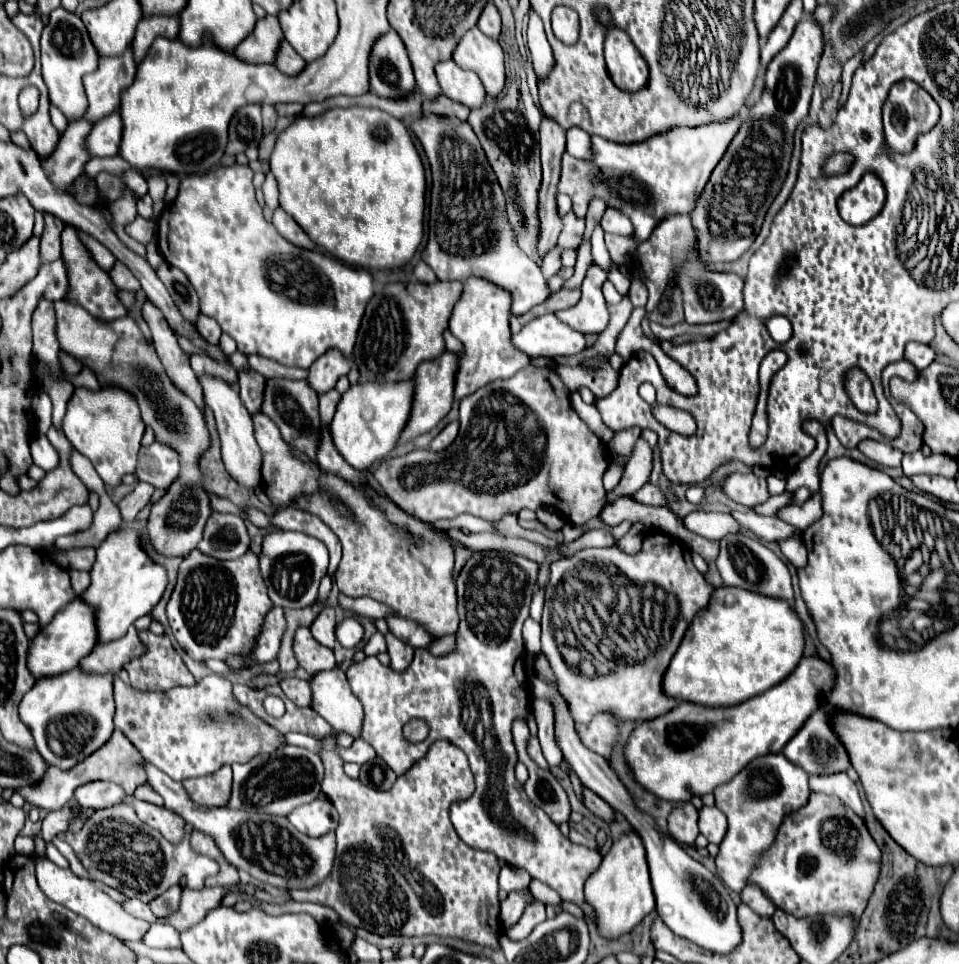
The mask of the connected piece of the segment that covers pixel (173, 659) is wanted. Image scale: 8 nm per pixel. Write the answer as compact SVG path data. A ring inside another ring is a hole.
M142 630L138 632L142 644L146 646L146 652L134 660L130 660L124 670L130 676L130 684L136 690L148 690L148 692L168 692L170 688L176 686L192 686L194 684L194 676L188 672L186 664L182 662L180 654L174 650L174 646L170 644L170 638L166 634L156 636L150 630Z

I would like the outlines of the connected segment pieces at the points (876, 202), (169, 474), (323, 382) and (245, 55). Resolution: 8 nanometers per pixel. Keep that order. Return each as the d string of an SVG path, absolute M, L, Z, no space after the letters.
M866 172L854 188L846 190L838 198L838 212L844 222L860 226L878 216L884 204L886 204L884 182L874 172Z
M154 442L146 448L140 448L136 476L138 480L150 482L156 488L168 488L180 472L180 456L174 448Z
M330 348L326 354L322 354L312 366L308 382L316 392L326 392L336 386L336 380L350 370L350 358L344 356L338 348Z
M266 14L264 18L256 20L254 32L236 46L234 56L246 64L274 62L274 52L278 50L278 44L282 38L284 36L282 36L278 18L272 14Z

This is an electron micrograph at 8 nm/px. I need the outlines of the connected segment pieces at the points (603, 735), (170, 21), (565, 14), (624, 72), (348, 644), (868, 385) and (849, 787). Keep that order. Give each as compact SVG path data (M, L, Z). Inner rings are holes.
M594 716L594 720L588 726L576 724L576 730L582 736L582 742L590 750L594 750L606 758L616 740L616 726L618 724L614 724L614 720L610 720L610 716Z
M150 16L150 18L142 18L138 28L136 28L136 36L132 42L132 52L134 52L134 60L136 64L142 62L142 58L146 56L150 44L158 38L164 36L168 40L176 40L180 30L178 18L170 18L170 16Z
M556 6L552 12L552 30L556 38L568 46L572 46L578 40L578 18L572 8Z
M608 28L604 50L606 50L608 72L618 88L634 92L642 84L646 84L648 76L646 62L642 62L640 52L634 48L632 40L622 30Z
M346 618L338 628L336 628L336 638L344 648L352 648L362 640L362 626L358 624L356 618Z
M852 368L846 372L844 376L844 388L848 398L852 400L852 404L864 412L864 414L874 414L878 410L878 402L872 390L872 382L868 380L868 376L860 370L860 368Z
M836 772L836 774L812 774L810 776L810 788L814 792L822 792L822 794L830 794L830 796L838 796L846 806L854 808L854 812L858 812L860 816L864 816L864 808L858 796L858 788L856 784L846 776L846 772Z

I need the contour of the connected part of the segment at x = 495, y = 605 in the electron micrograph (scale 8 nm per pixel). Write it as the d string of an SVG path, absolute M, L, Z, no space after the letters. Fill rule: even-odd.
M482 550L474 552L472 558L464 564L456 578L458 590L458 614L460 614L460 628L456 632L456 650L440 656L430 658L430 668L424 668L424 648L416 648L412 664L404 672L396 672L388 666L382 666L376 656L366 656L362 662L356 662L348 668L348 682L352 692L364 704L364 722L360 730L360 738L372 744L372 748L394 768L396 774L406 772L414 760L422 758L428 746L434 740L448 740L458 746L470 760L470 768L476 780L476 792L464 800L454 804L450 810L450 820L462 840L478 850L494 852L500 860L528 870L532 878L554 888L562 900L570 900L578 904L590 920L594 914L584 900L582 888L586 878L598 868L602 856L598 850L590 850L586 846L576 846L562 836L558 826L546 816L546 812L538 810L526 796L522 784L514 778L514 766L518 762L514 738L512 738L512 724L514 720L528 720L530 702L528 702L528 688L526 688L526 672L524 672L524 642L522 642L522 624L530 616L530 600L536 590L540 564L532 562L524 556L512 552L496 552L496 550ZM410 718L424 718L430 724L430 734L424 742L408 744L402 738L402 726Z

